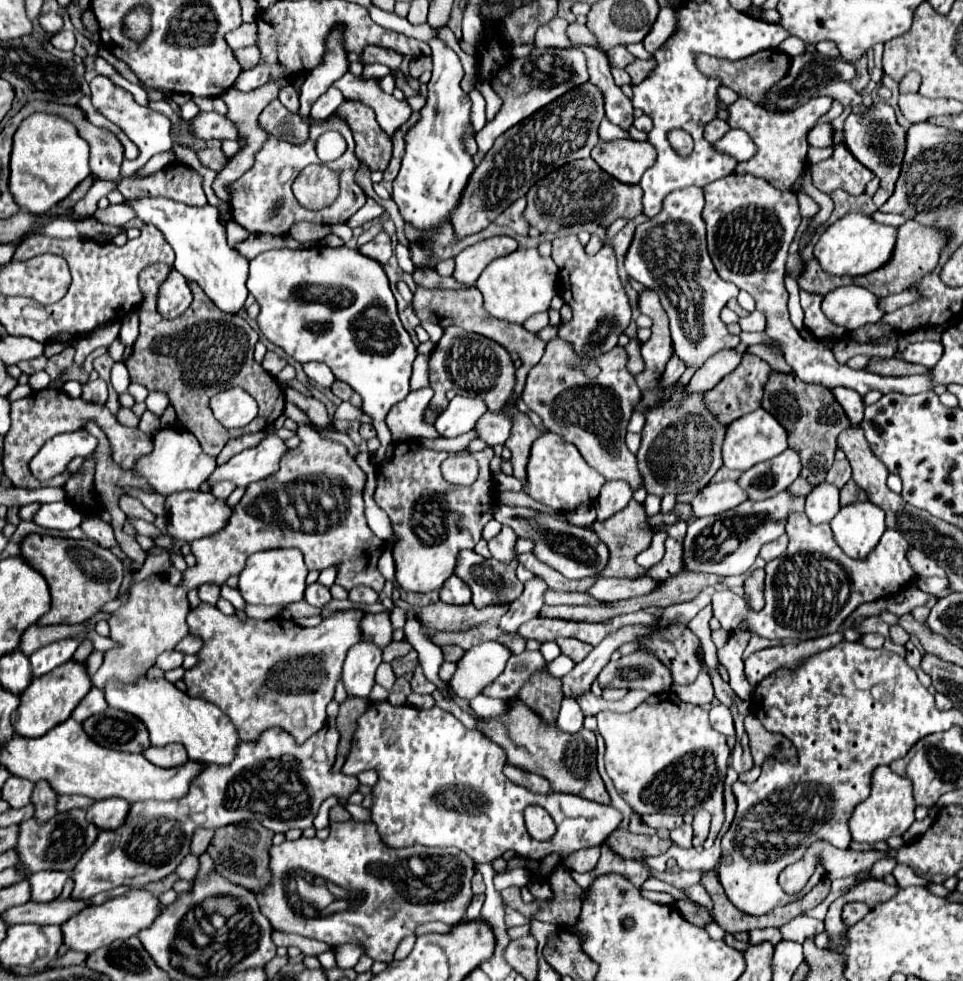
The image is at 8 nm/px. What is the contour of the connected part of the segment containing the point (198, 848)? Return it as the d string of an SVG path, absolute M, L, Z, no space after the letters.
M198 829L198 831L194 833L194 837L192 837L190 853L194 853L194 855L202 855L202 853L206 851L206 847L210 845L212 835L214 835L214 831L210 831L210 829Z

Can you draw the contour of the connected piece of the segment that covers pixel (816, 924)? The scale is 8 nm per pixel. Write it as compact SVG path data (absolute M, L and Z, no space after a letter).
M800 915L780 927L782 939L790 939L796 943L804 943L804 939L808 939L810 935L818 935L822 929L824 929L824 923L818 919L812 919L808 915Z

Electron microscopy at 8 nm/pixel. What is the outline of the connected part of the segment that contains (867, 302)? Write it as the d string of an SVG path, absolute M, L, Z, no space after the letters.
M848 285L830 291L824 297L822 311L832 323L854 331L866 323L878 323L884 317L884 311L878 307L878 303L880 299L868 289Z

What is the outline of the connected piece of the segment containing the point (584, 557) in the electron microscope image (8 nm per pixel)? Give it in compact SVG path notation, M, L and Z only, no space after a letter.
M502 503L494 505L494 519L502 525L508 525L518 537L528 537L536 541L534 553L540 561L548 563L556 571L560 571L568 579L586 579L594 577L608 565L608 547L600 541L600 537L584 527L572 527L564 521L564 517L552 517L546 513L538 513L522 507L506 507Z

